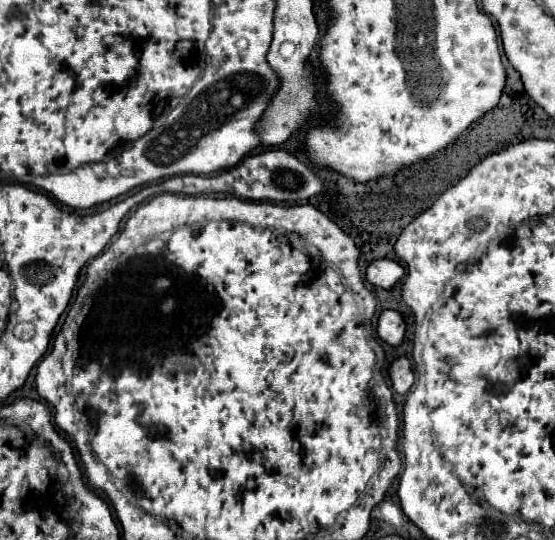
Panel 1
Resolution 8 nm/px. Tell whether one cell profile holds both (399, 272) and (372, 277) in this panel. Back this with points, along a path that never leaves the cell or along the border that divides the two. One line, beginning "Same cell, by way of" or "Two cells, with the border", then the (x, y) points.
Same cell, by way of (372, 278)

